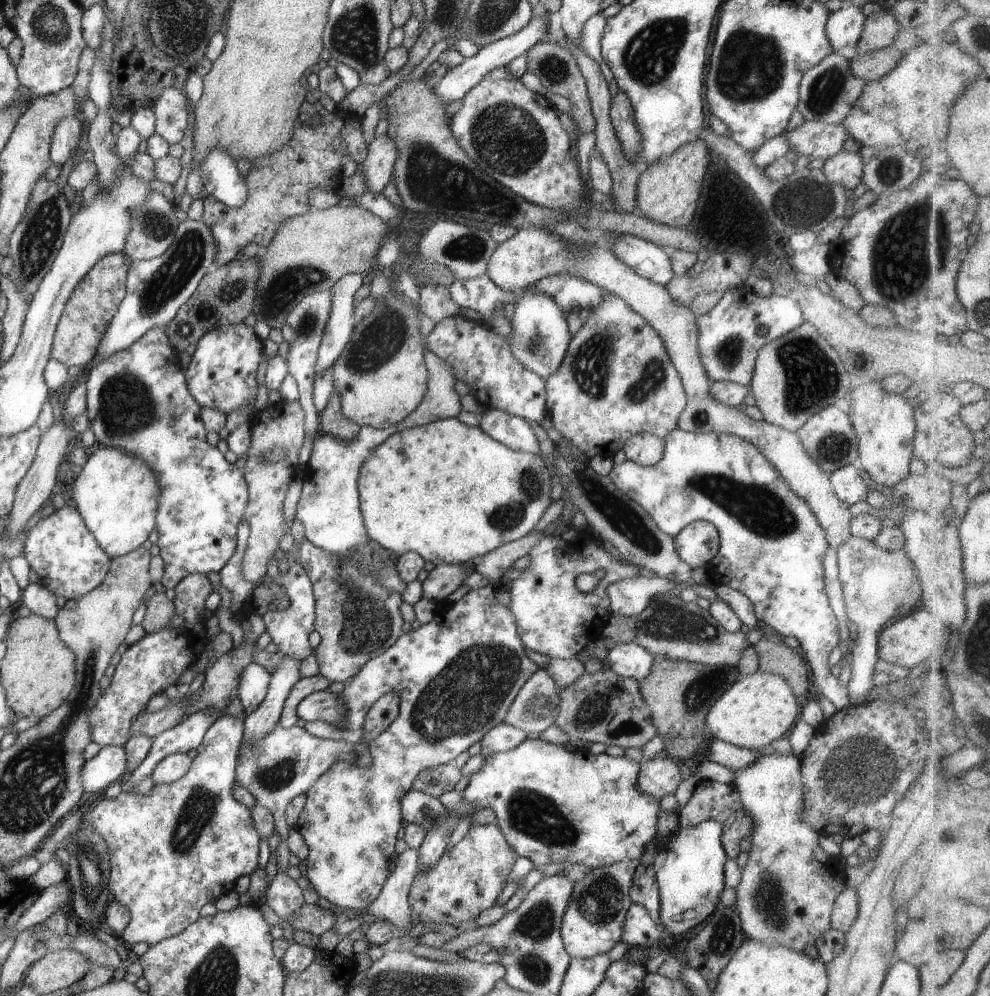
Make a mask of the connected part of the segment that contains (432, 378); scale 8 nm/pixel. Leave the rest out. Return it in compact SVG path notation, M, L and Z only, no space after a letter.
M429 350L424 351L423 360L427 370L427 390L417 408L395 424L395 432L455 417L461 410L460 396L453 388L457 382L453 370Z

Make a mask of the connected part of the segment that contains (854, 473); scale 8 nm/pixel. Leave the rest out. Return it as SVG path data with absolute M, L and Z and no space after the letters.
M849 464L833 470L828 475L831 488L841 502L848 507L865 498L867 494L867 477L855 464Z

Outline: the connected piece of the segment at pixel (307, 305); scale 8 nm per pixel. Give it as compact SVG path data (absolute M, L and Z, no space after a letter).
M331 289L325 292L315 292L305 296L285 318L285 324L289 328L293 328L295 332L295 341L288 345L287 356L285 362L287 364L287 372L295 378L299 396L297 402L301 405L304 412L303 426L304 436L309 440L314 440L319 434L318 424L320 411L313 406L313 398L311 398L311 388L313 388L314 380L314 364L317 356L317 349L323 334L323 328L331 310Z

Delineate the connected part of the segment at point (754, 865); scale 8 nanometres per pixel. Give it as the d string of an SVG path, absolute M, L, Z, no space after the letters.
M789 753L787 756L766 754L758 755L755 762L751 762L751 764L743 766L743 768L739 768L739 770L733 771L733 786L737 791L739 802L741 802L741 806L743 806L743 812L745 812L745 814L749 816L749 820L751 820L751 834L749 834L748 840L750 843L748 859L745 866L740 869L741 876L739 882L737 882L737 885L734 887L736 896L735 905L739 913L742 930L747 939L775 942L775 944L781 944L781 946L791 948L791 950L795 950L795 952L803 952L805 946L813 946L817 937L830 928L830 914L833 901L839 892L843 890L846 878L845 870L839 865L840 857L827 855L827 853L821 849L817 841L817 837L820 834L817 834L809 824L805 824L805 822L801 820L801 816L803 816L803 798L801 798L801 796L803 796L803 788L805 788L805 786L803 786L803 782L801 782L799 768L799 759L792 753Z

